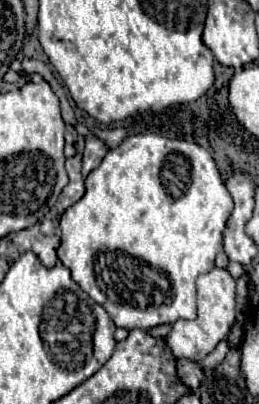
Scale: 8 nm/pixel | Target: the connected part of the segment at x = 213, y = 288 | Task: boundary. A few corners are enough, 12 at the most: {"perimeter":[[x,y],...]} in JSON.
{"perimeter":[[223,268],[197,280],[199,316],[175,322],[175,358],[203,360],[235,322],[235,280]]}

